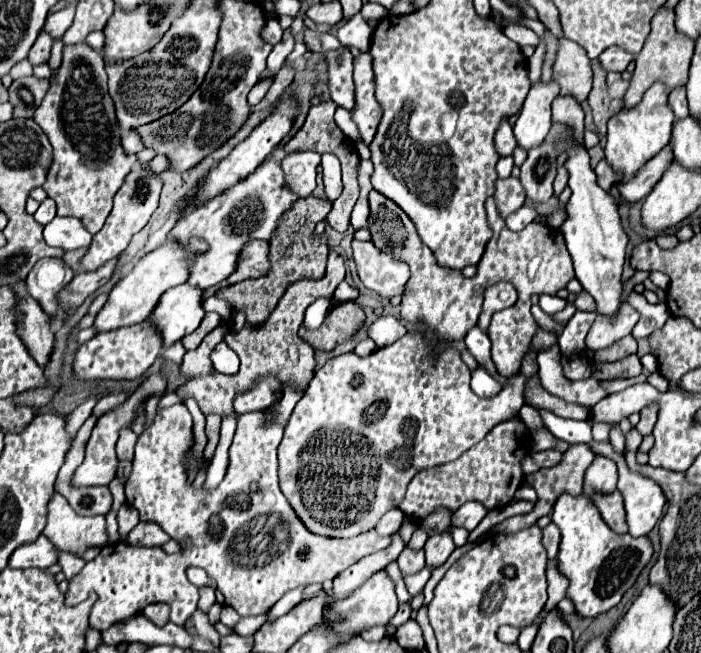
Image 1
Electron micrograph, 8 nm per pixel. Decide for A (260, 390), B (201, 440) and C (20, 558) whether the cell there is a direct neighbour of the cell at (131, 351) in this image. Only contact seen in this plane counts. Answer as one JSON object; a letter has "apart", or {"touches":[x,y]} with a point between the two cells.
{"A":"apart","B":"apart","C":"apart"}

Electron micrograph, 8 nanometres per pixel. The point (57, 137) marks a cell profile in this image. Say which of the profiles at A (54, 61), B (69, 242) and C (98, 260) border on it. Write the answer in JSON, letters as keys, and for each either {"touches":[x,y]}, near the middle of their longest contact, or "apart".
{"A":{"touches":[61,61]},"B":{"touches":[78,219]},"C":{"touches":[113,199]}}

